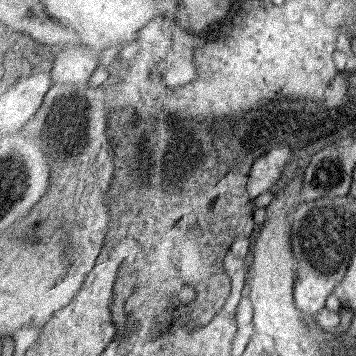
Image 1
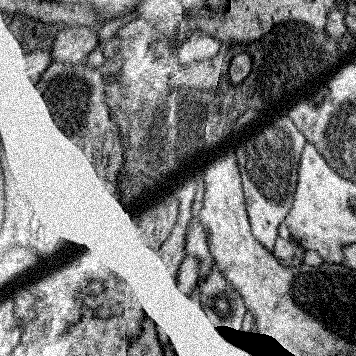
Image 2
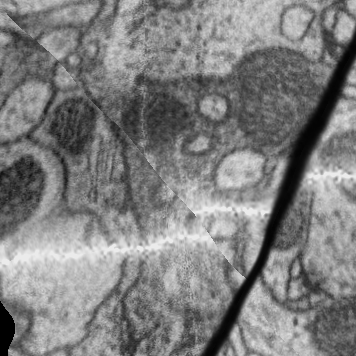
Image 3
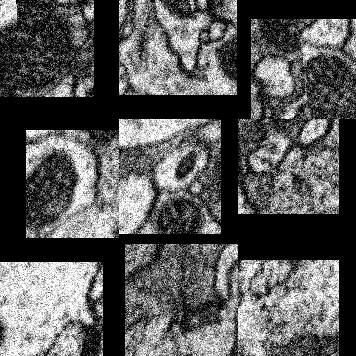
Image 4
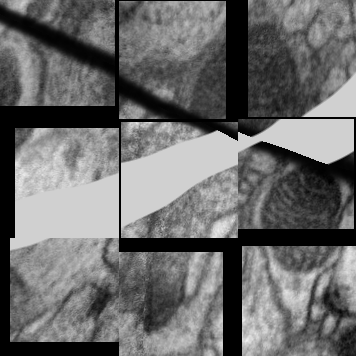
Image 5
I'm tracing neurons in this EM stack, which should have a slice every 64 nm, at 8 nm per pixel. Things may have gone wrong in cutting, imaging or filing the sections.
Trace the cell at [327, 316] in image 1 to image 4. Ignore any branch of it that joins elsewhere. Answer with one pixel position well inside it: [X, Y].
[203, 20]

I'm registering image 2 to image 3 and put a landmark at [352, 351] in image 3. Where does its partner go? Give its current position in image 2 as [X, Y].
[340, 313]

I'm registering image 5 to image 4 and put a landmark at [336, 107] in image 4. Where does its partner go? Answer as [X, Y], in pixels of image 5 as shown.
[317, 218]

